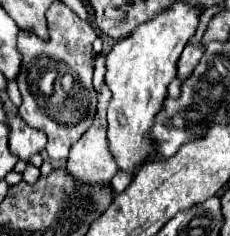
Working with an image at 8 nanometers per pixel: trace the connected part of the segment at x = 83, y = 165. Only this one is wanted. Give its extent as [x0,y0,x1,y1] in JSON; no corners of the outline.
[66,86,118,186]

